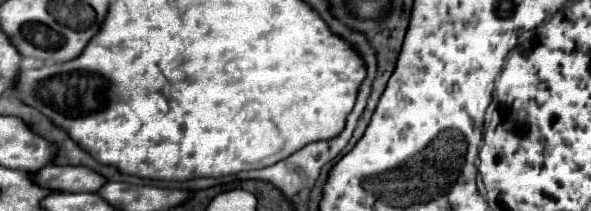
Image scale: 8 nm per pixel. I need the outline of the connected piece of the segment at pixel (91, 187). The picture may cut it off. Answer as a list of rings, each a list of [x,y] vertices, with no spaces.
[[[48,165],[40,169],[34,175],[34,181],[42,187],[58,191],[80,189],[78,193],[96,193],[100,187],[104,187],[104,183],[108,183],[106,177],[88,167],[60,167],[60,165]]]

